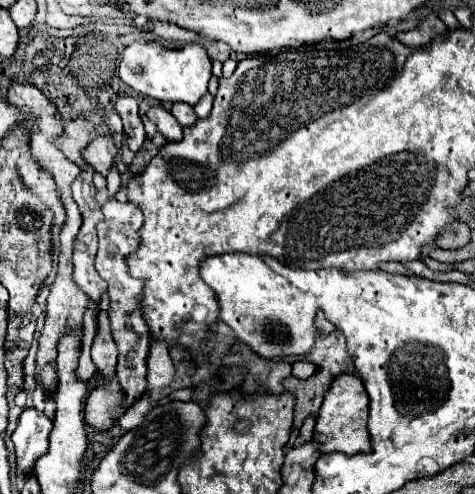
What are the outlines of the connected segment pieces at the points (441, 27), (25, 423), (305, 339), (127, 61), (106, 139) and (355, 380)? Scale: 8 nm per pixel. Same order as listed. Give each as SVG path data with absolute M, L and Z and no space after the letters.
M431 13L431 15L427 15L415 29L405 31L405 33L397 33L395 37L397 37L399 41L403 41L403 45L417 49L417 47L427 45L435 35L443 35L445 31L447 31L445 23L443 23L437 15Z
M27 409L19 417L19 425L13 433L13 447L17 459L17 475L27 475L33 471L35 461L45 455L49 447L49 433L53 423L45 413Z
M225 253L225 255L213 255L205 257L201 263L201 279L213 289L217 303L219 303L219 317L225 321L235 335L247 343L257 355L265 359L279 359L289 355L301 355L313 347L313 339L317 333L315 327L315 313L319 311L319 305L313 295L307 295L293 287L285 277L273 273L261 257L249 255L249 253Z
M131 43L125 47L119 63L119 77L131 89L161 103L189 103L195 105L207 93L207 81L211 79L211 59L201 45L185 45L181 49L167 49L161 43Z
M97 135L81 153L81 159L93 167L97 173L101 175L107 175L111 165L113 165L113 159L117 155L117 147L113 143L113 139L109 135Z
M339 375L325 393L325 401L319 409L315 423L315 441L319 443L319 451L345 451L359 453L371 451L371 439L367 431L367 415L369 415L369 397L363 387L363 381L357 375Z

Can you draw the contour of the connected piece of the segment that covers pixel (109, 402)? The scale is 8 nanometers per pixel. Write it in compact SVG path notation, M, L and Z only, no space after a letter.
M97 373L95 383L95 389L89 391L85 399L85 423L95 431L109 431L127 411L121 401L125 399L125 391L119 385L117 375L105 377L103 373Z

